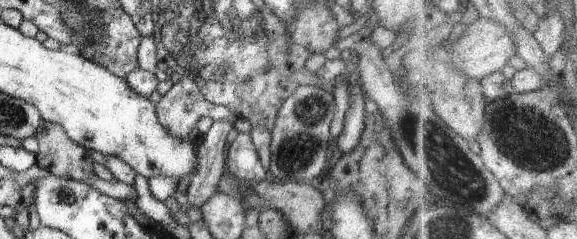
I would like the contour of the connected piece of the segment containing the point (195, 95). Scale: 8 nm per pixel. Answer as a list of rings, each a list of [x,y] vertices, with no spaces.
[[[182,77],[173,84],[155,106],[158,122],[178,138],[193,137],[196,123],[202,117],[210,117],[213,121],[230,120],[232,123],[237,118],[225,106],[210,104],[190,77]]]

